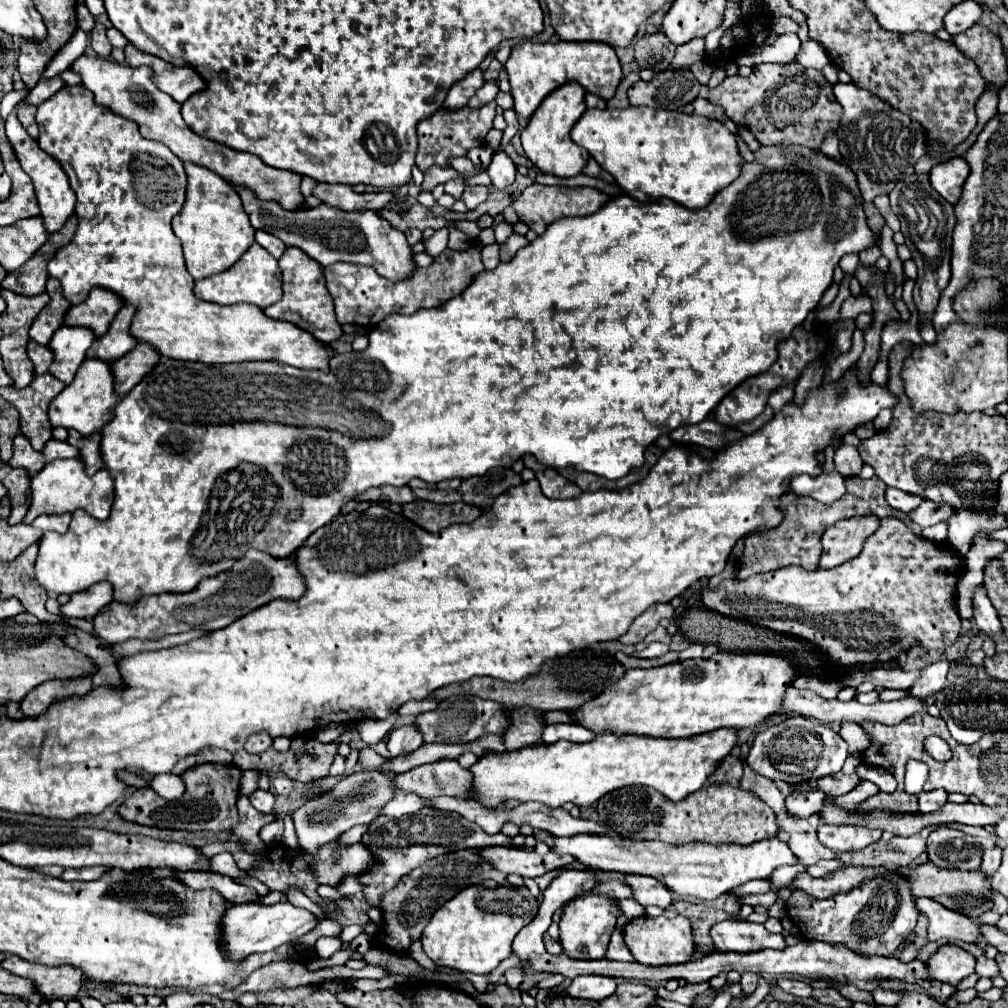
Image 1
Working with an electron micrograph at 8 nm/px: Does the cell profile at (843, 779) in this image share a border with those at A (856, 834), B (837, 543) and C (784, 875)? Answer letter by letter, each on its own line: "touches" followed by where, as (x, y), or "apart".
A: apart
B: apart
C: apart

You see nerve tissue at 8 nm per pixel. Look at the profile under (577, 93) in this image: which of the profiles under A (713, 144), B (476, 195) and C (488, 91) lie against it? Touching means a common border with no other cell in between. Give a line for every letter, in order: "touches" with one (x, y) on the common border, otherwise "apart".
A: touches (572, 138)
B: apart
C: apart

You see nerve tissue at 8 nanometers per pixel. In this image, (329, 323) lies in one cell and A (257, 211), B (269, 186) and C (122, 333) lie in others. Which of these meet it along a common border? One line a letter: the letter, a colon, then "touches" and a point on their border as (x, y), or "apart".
A: touches (307, 254)
B: apart
C: apart

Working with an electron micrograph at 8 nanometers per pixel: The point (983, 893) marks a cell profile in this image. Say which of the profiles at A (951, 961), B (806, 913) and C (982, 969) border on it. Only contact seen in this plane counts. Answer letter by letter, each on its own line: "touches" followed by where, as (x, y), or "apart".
A: apart
B: touches (906, 881)
C: apart

